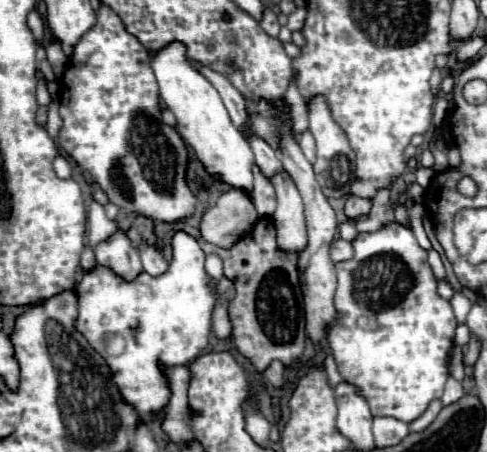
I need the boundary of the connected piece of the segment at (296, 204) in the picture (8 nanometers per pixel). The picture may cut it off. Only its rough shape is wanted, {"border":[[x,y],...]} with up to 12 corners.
{"border":[[286,172],[274,176],[278,206],[270,220],[278,250],[308,244],[304,204]]}

